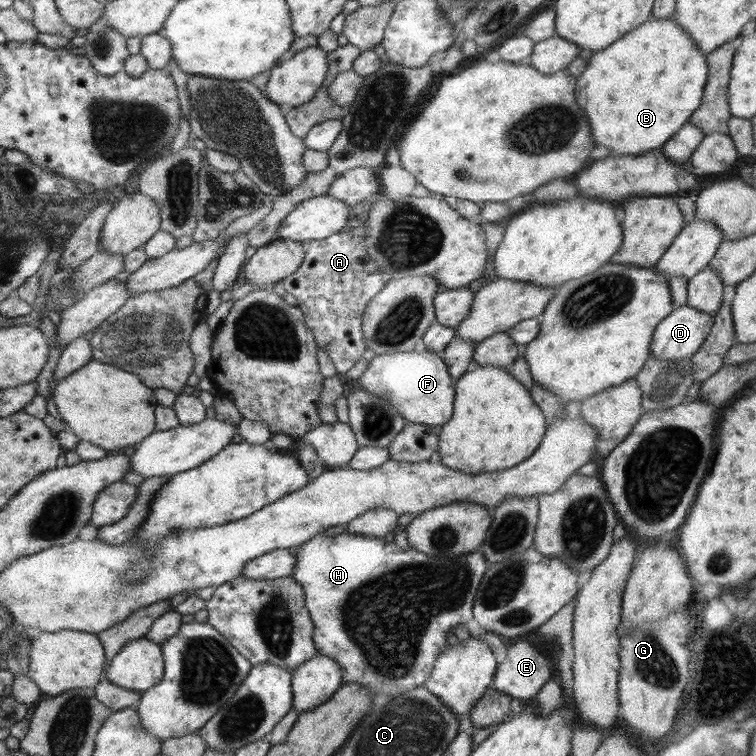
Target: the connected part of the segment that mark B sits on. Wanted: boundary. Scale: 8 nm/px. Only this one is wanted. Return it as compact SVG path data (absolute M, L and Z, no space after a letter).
M672 16L669 18L650 18L639 24L634 30L621 36L616 42L606 48L595 52L589 60L588 67L578 78L576 84L576 103L585 112L592 129L593 142L595 146L606 146L610 150L609 156L620 154L640 154L661 148L668 139L676 135L684 124L689 122L692 113L702 104L702 96L706 82L708 81L708 62L706 56L701 52L697 42L675 21Z

